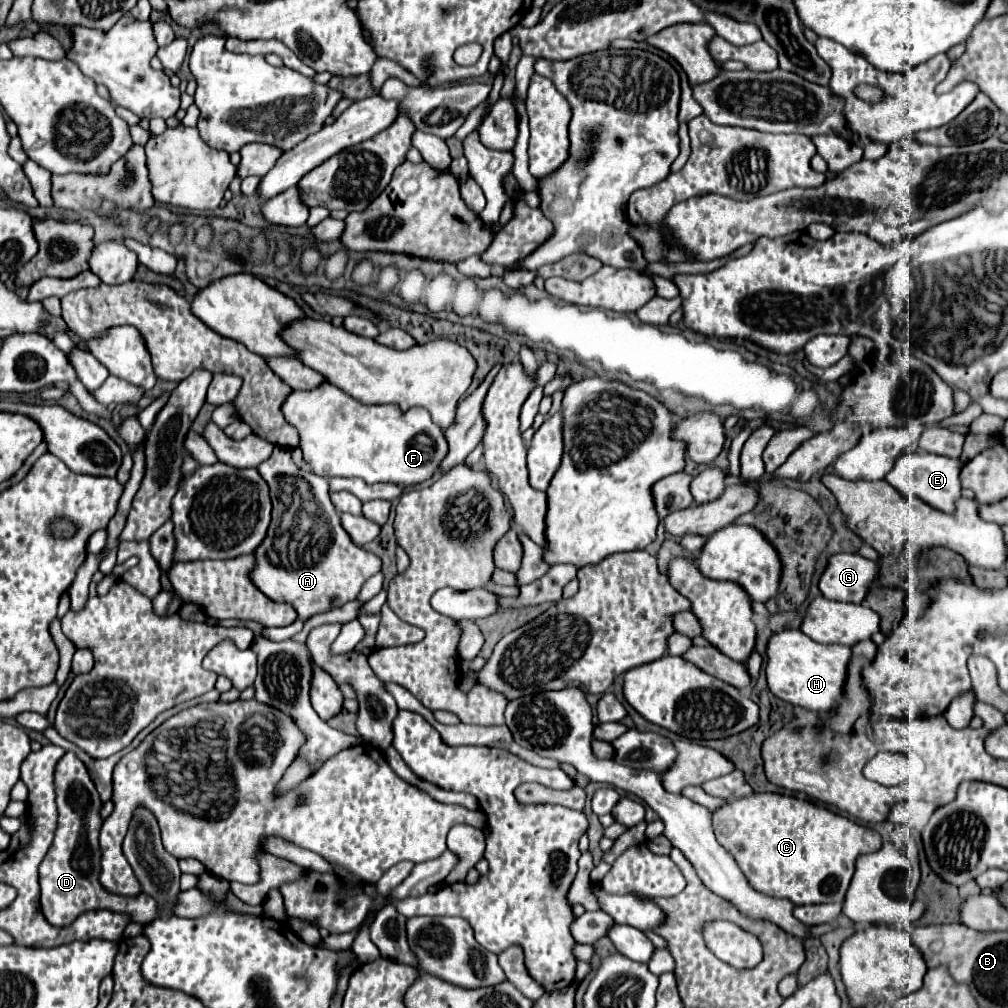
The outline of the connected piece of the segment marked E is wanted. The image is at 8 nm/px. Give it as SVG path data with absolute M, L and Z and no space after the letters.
M914 451L914 453L900 455L884 479L892 487L902 491L904 495L914 495L914 497L922 499L924 503L928 503L934 509L940 509L944 513L954 513L956 501L962 497L962 493L960 493L962 487L960 487L960 477L958 477L960 469L962 469L962 461L942 457L942 455L924 453L924 451Z

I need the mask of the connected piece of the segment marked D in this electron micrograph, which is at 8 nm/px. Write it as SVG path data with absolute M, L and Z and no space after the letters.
M68 751L56 765L56 803L58 803L58 833L40 863L40 905L42 913L54 927L70 925L80 913L90 909L110 909L118 913L130 913L132 921L148 925L156 915L156 901L146 893L136 897L116 895L100 885L100 829L102 829L102 803L96 787L88 775L86 765Z

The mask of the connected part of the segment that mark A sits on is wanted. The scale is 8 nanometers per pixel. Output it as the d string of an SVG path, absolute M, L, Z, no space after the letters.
M274 447L274 453L268 461L258 467L260 475L270 485L272 497L272 523L268 529L266 539L256 549L256 567L252 571L252 583L272 601L288 603L296 609L298 619L306 621L312 615L326 613L334 607L342 607L348 601L354 601L364 581L368 581L374 573L382 569L382 561L378 555L364 551L344 531L340 525L340 515L330 499L330 485L326 477L318 477L312 471L302 471L294 465L290 457L290 449Z

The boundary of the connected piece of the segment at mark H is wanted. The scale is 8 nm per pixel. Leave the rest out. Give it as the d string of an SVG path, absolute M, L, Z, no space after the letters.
M798 629L776 633L768 641L768 667L766 667L768 687L776 697L792 705L816 713L830 711L838 707L838 703L842 701L850 657L852 657L850 647L816 643Z

